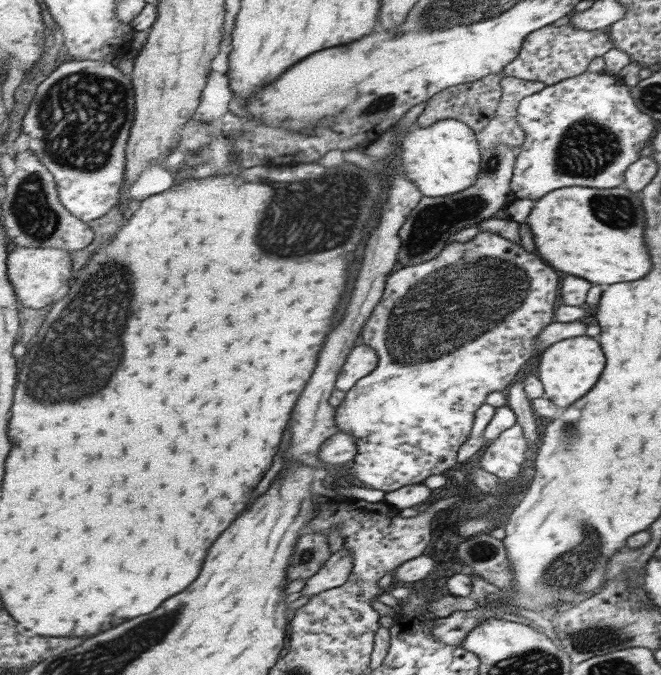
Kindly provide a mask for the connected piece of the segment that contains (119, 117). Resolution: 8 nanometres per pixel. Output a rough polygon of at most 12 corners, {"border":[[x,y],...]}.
{"border":[[77,59],[36,84],[27,150],[85,222],[113,213],[131,75]]}

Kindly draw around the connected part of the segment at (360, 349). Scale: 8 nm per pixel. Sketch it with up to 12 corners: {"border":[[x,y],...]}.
{"border":[[356,346],[339,374],[337,388],[353,389],[373,373],[375,347]]}

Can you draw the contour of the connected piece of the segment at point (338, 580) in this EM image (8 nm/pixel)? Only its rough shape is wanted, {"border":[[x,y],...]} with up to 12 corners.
{"border":[[343,546],[301,594],[311,598],[344,586],[354,552]]}

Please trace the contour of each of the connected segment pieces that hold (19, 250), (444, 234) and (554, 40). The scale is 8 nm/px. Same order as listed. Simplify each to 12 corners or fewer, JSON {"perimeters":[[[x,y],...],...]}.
{"perimeters":[[[10,249],[21,305],[51,307],[75,276],[71,251]],[[519,147],[482,151],[454,196],[424,196],[402,226],[402,267],[427,262],[514,197]],[[570,23],[531,33],[504,77],[546,86],[585,73],[611,42]]]}

